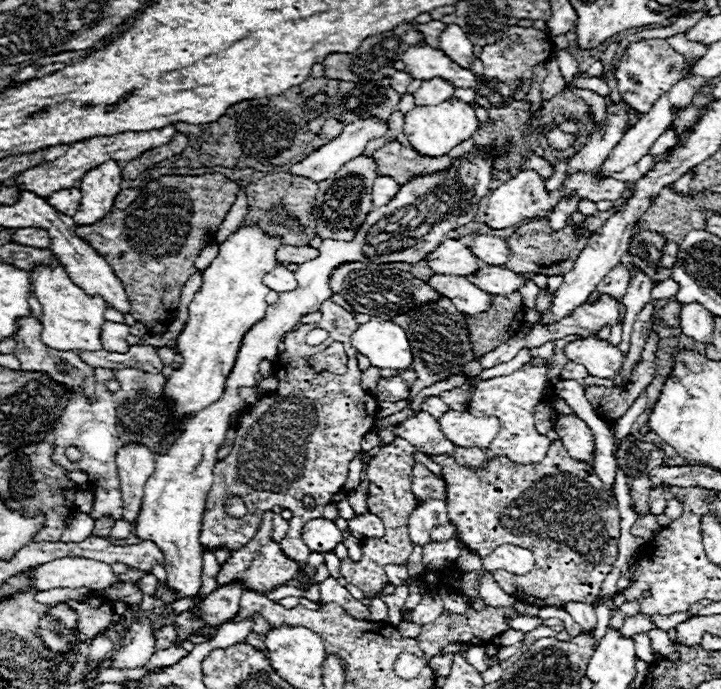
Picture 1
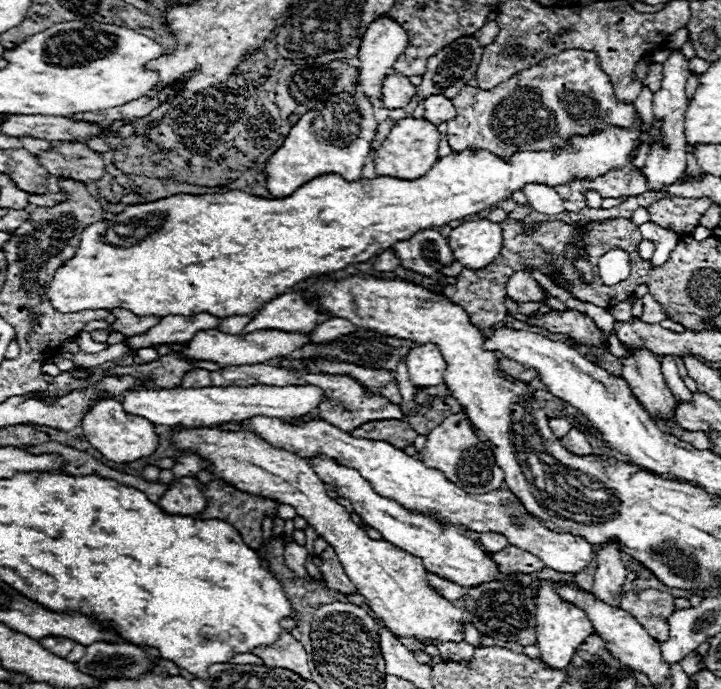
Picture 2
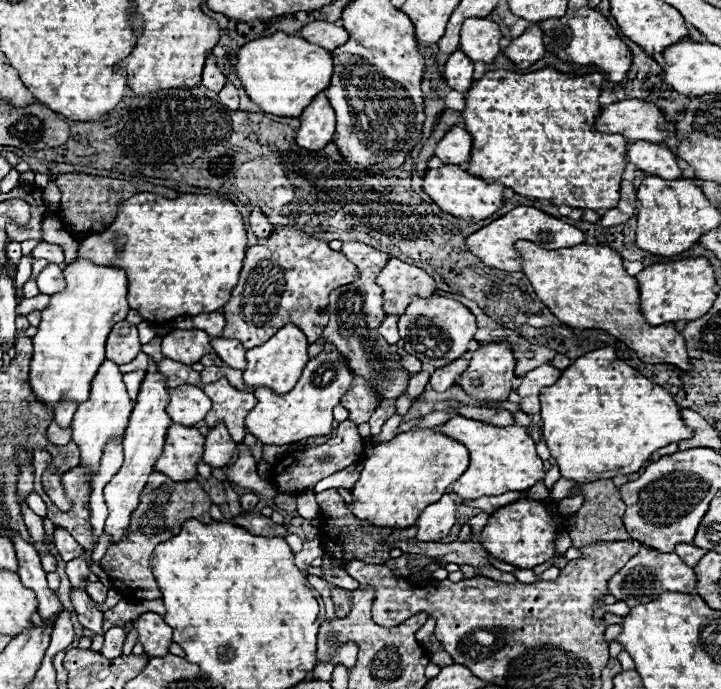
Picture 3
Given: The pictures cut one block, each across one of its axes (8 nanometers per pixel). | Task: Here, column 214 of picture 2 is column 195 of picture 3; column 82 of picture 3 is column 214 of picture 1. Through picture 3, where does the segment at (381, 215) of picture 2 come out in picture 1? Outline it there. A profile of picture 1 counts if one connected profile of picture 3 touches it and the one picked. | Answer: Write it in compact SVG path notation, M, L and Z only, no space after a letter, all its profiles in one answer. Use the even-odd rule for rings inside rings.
M212 240L208 246L204 246L200 250L200 254L198 254L198 258L195 260L195 267L200 271L206 269L210 266L210 262L216 258L216 254L218 254L218 242Z

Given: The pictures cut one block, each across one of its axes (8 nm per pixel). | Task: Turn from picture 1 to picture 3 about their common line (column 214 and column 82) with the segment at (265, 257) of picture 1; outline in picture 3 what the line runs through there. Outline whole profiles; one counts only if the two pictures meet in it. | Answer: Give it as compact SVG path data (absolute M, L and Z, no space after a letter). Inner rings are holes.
M76 258L70 264L62 266L66 288L50 296L48 306L42 310L42 322L38 326L34 340L34 356L30 362L30 384L40 402L46 402L50 408L64 398L74 402L84 402L90 394L90 382L98 372L104 356L106 338L116 322L122 322L130 310L126 302L126 272L116 266L98 266L86 258Z

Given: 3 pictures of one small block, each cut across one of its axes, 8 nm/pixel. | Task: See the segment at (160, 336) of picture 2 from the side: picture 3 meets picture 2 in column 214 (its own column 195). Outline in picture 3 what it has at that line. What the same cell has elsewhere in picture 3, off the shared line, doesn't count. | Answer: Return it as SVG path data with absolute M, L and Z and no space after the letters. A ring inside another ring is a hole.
M214 312L214 314L200 314L200 316L191 317L194 328L198 330L206 330L212 338L218 338L222 336L222 330L224 330L224 314L222 312Z

